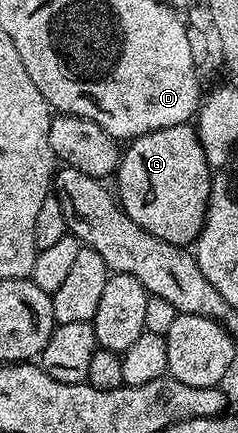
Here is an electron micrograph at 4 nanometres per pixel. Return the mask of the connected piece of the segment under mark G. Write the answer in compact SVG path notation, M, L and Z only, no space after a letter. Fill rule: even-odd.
M183 122L131 139L120 155L114 190L120 208L134 220L134 224L138 224L138 228L146 228L146 232L158 236L158 240L188 248L204 227L212 195L213 173L195 125Z

